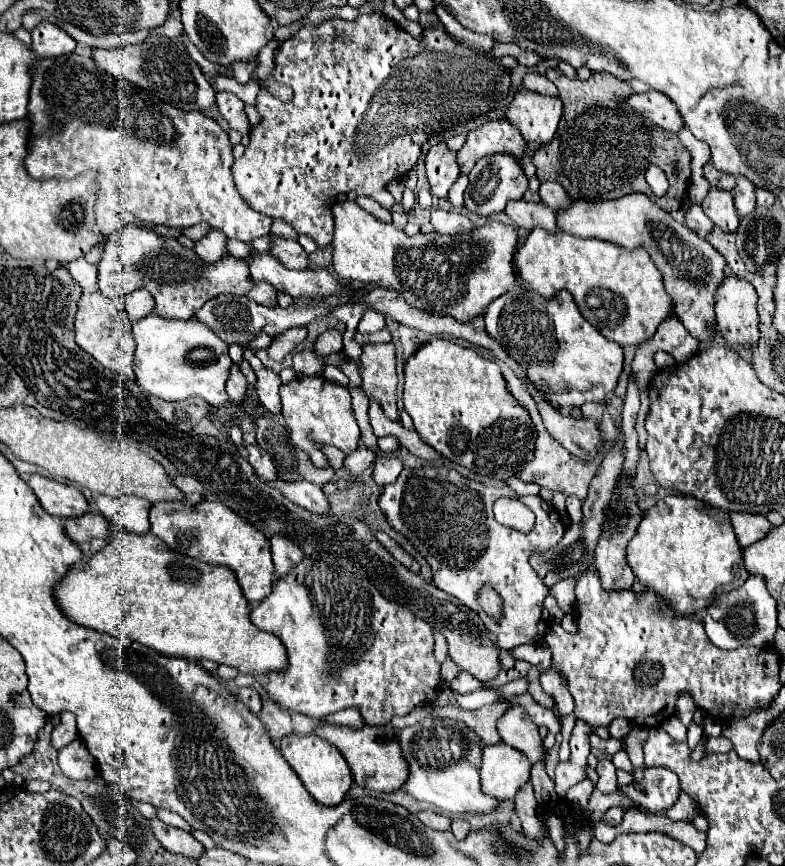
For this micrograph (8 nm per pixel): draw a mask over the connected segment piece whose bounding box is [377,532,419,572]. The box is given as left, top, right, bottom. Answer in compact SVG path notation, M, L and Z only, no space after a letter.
M377 532L377 536L379 536L379 542L391 552L391 556L395 556L405 568L411 568L413 572L419 572L419 562L413 560L393 538L389 538L385 532Z

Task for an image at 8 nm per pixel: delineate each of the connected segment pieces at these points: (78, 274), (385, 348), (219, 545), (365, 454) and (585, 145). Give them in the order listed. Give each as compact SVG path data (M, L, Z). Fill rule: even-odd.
M77 258L65 264L69 274L81 284L85 292L97 292L97 280L95 280L95 264L89 264L85 258Z
M363 344L361 352L361 388L369 400L379 402L383 414L397 420L397 372L395 372L395 344Z
M203 500L195 506L185 506L183 502L157 502L149 510L149 522L151 532L171 550L207 564L231 568L237 574L243 594L251 604L261 602L271 592L273 560L269 538L225 504L209 500Z
M359 442L359 448L345 458L345 468L349 468L355 476L361 476L371 462L373 462L373 452L363 442Z
M549 68L545 76L559 90L559 98L563 102L563 118L559 120L559 128L551 144L541 146L533 154L533 164L541 182L557 180L575 200L599 202L643 192L649 194L667 212L681 208L687 186L691 182L691 156L677 134L655 126L627 104L619 106L617 98L625 100L623 94L633 94L629 82L617 80L615 76L603 72L595 72L589 80L581 82L577 78L567 78L557 68ZM673 162L679 162L681 166L679 176L673 174ZM649 164L661 166L667 174L669 190L661 198L657 198L645 182L645 170Z

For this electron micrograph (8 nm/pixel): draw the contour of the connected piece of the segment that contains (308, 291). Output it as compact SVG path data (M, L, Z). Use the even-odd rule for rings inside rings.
M255 252L249 256L249 268L253 280L265 280L279 292L287 292L293 298L319 298L341 290L347 290L327 270L289 270L271 252Z

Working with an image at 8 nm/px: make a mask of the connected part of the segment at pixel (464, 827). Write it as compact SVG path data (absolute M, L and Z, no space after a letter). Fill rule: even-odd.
M453 820L453 824L451 824L451 832L453 832L453 836L457 838L457 840L463 840L467 834L469 834L469 822L467 820Z

